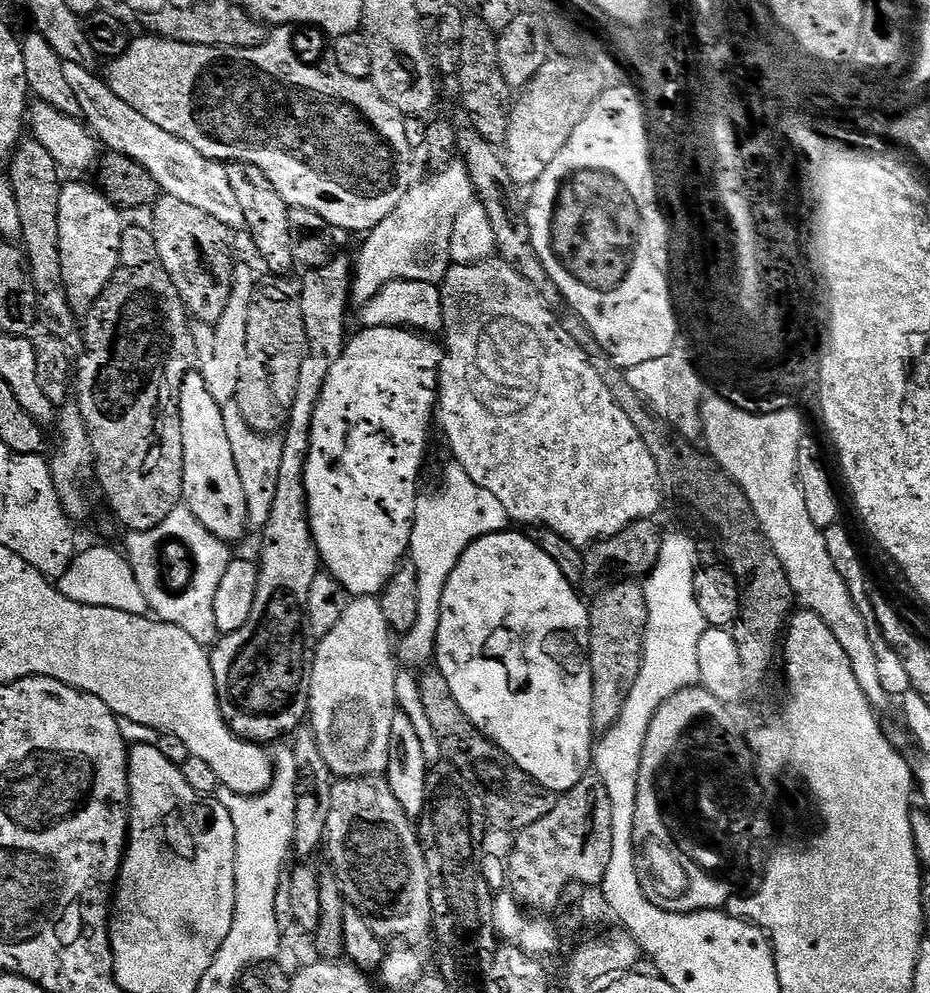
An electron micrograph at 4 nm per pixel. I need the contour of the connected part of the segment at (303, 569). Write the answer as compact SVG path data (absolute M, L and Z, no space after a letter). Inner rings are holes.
M333 255L328 263L307 269L301 276L304 277L300 280L298 323L302 333L302 366L298 366L298 390L294 390L294 406L290 406L290 418L282 429L282 467L278 470L278 490L274 494L269 521L262 529L264 549L260 552L260 560L258 559L260 585L256 588L250 618L246 618L246 622L238 630L221 635L210 652L218 702L224 720L243 740L253 742L268 742L264 740L276 740L284 735L287 737L305 723L312 681L314 640L308 626L308 603L310 582L314 582L314 578L322 570L322 561L308 516L305 476L314 410L318 410L318 398L322 398L322 386L326 386L326 374L330 374L334 354L339 353L346 340L344 306L348 300L348 286L350 290L352 276L349 257L347 260L344 256Z

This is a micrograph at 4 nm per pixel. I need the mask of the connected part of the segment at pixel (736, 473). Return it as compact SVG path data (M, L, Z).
M712 394L700 405L702 440L708 443L706 448L712 459L752 503L765 540L790 578L793 597L799 603L801 600L807 611L818 614L818 618L830 626L838 646L842 646L842 650L846 650L846 658L850 658L858 686L862 686L862 692L872 705L877 709L884 708L890 703L890 697L878 675L878 660L871 649L866 622L862 614L858 614L858 606L854 606L854 598L850 598L850 590L842 574L834 570L822 529L814 526L810 510L806 510L800 477L796 474L798 450L805 439L800 414L796 410L770 414L747 412Z

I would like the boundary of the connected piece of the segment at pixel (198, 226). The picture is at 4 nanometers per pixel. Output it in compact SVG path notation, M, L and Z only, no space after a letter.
M167 194L161 195L156 203L151 205L152 224L150 231L154 246L158 250L158 258L177 291L177 298L183 305L183 311L196 320L215 322L220 319L231 295L234 263L232 264L232 248L228 245L229 225L218 222L218 218L210 218L206 210L198 210L198 206L189 206L182 198L174 198Z

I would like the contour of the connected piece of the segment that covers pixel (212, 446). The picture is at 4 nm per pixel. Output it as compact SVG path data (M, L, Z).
M189 370L181 386L182 449L185 454L183 503L212 534L227 542L250 532L246 490L238 478L237 463L226 438L223 407L214 402L199 370Z

